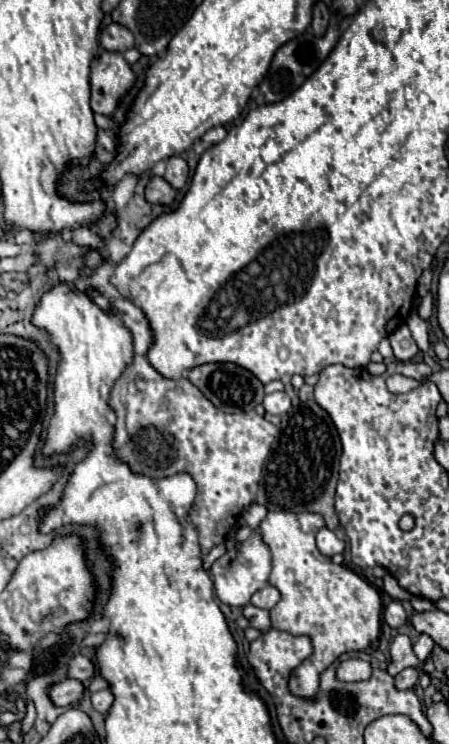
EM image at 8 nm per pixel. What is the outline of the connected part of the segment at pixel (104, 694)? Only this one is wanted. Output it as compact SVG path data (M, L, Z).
M100 690L100 692L94 692L94 694L90 696L90 700L92 700L94 710L98 710L98 712L104 714L104 712L110 708L114 696L112 696L112 692L108 692L108 690Z

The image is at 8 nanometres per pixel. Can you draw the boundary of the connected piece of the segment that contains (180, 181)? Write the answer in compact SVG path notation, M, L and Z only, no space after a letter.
M180 156L168 158L164 180L170 182L170 186L174 186L176 190L180 190L188 182L188 164L186 164L186 160L182 160Z

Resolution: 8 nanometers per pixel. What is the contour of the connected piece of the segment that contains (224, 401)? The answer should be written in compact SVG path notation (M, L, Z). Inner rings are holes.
M218 362L218 364L202 364L188 372L188 380L202 390L202 394L220 410L238 414L238 412L250 412L258 404L262 404L264 398L264 384L246 368L240 368L238 364L230 362Z

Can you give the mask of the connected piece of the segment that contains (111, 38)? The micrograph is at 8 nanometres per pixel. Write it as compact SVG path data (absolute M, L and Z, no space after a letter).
M112 22L102 30L100 46L108 52L126 52L128 48L134 48L134 36L124 26Z

